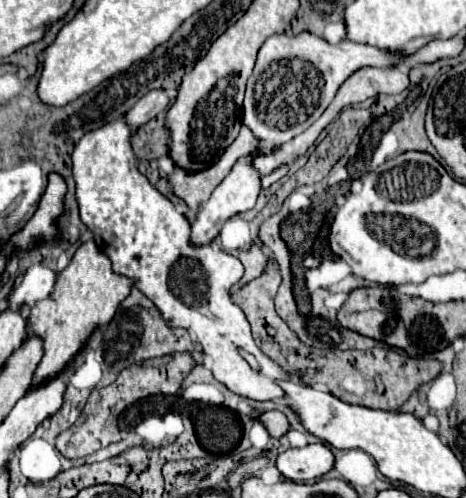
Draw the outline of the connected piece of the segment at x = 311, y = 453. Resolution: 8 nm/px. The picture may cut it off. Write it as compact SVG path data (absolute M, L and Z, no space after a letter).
M319 442L305 448L289 448L281 452L275 460L275 466L285 480L307 482L327 474L333 468L333 462L335 456L331 450Z

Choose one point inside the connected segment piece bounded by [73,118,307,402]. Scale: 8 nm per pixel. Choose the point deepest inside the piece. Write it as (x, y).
(143, 234)

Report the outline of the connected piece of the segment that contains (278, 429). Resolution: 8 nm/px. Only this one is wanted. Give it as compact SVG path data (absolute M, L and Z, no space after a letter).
M277 410L265 412L265 414L261 414L259 418L263 420L263 424L267 426L267 430L269 430L269 434L271 434L273 438L285 436L285 434L289 432L289 428L291 428L289 422L287 422L287 418L285 418L285 414L281 414L281 412L277 412Z

